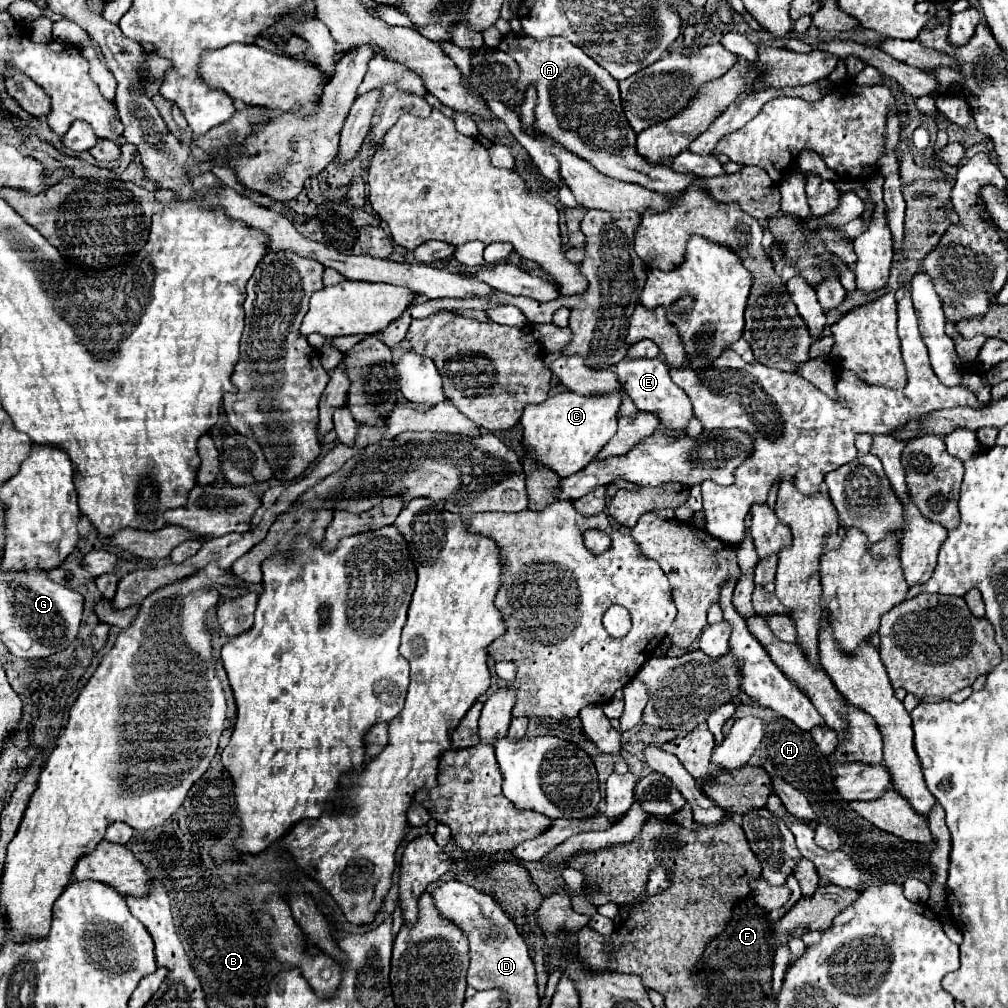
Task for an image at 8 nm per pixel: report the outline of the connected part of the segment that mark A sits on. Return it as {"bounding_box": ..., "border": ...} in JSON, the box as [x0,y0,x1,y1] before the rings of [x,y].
{"bounding_box":[499,30,689,192],"border":[[[523,30],[507,34],[499,48],[515,58],[521,68],[519,92],[513,98],[513,104],[521,104],[527,84],[537,88],[537,130],[553,136],[569,152],[589,160],[597,170],[611,178],[635,182],[655,192],[677,192],[677,188],[685,188],[685,184],[689,184],[689,180],[685,180],[679,172],[673,172],[665,164],[649,164],[649,160],[637,152],[637,134],[623,114],[617,80],[613,80],[609,72],[595,64],[581,48],[565,38],[545,38],[537,42]]]}

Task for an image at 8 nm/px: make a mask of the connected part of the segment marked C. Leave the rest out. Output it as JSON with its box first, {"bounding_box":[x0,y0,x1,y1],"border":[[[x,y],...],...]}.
{"bounding_box":[521,390,621,478],"border":[[[573,390],[549,394],[545,402],[525,406],[525,412],[521,416],[523,440],[539,462],[555,470],[561,478],[571,476],[585,468],[597,456],[597,452],[609,442],[609,438],[617,430],[619,406],[621,392],[617,390],[593,396],[581,396]]]}

